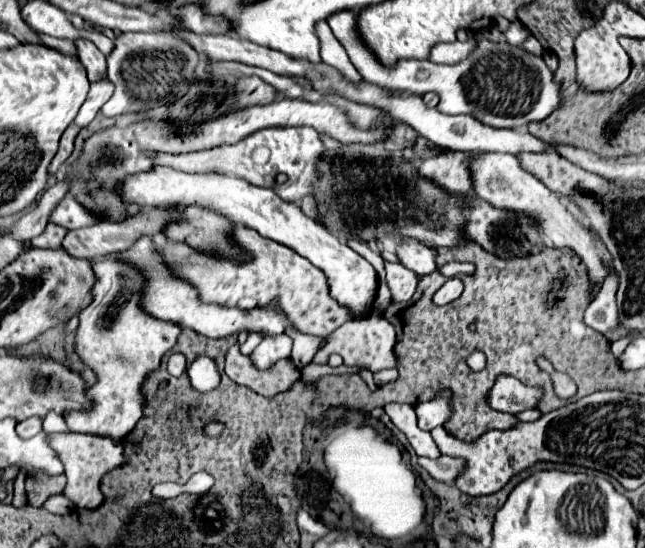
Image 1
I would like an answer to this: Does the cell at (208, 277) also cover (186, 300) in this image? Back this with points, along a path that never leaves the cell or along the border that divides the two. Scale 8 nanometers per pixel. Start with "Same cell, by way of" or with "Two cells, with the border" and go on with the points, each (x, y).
Two cells, with the border (155, 242), (156, 253), (159, 253), (163, 262), (167, 265), (168, 271), (171, 271), (175, 278), (195, 288), (201, 302), (243, 310), (266, 307)

